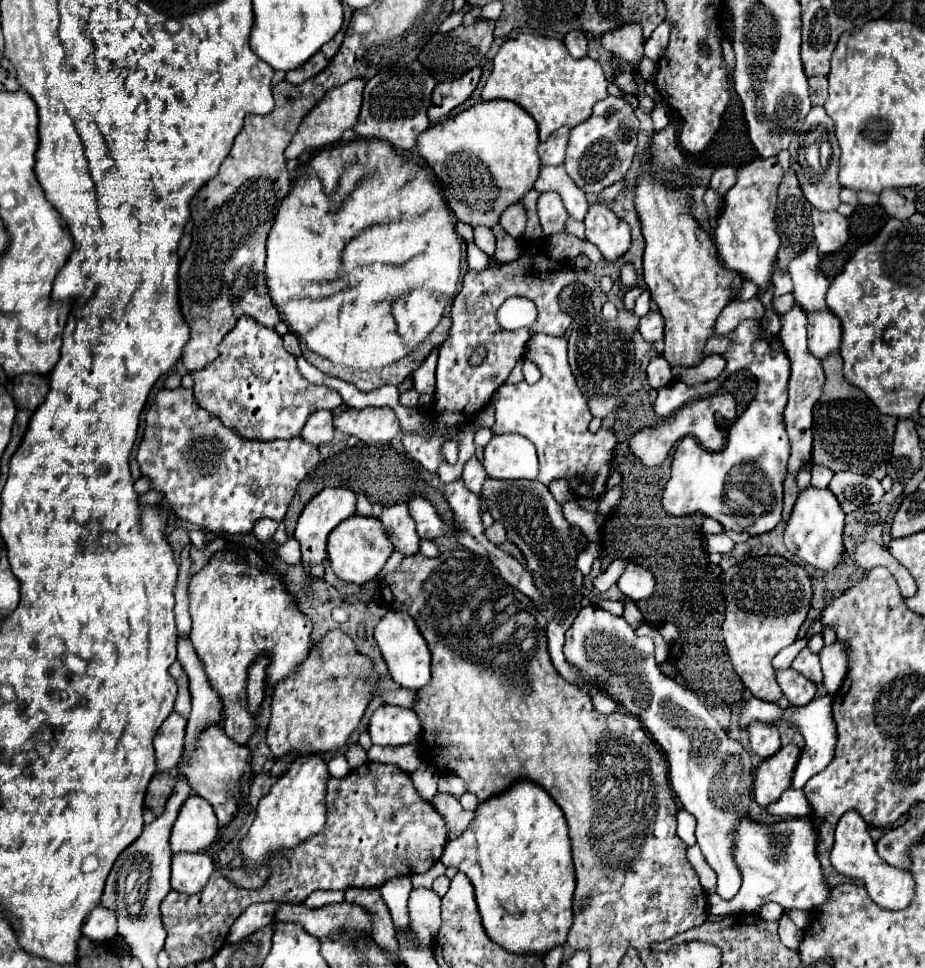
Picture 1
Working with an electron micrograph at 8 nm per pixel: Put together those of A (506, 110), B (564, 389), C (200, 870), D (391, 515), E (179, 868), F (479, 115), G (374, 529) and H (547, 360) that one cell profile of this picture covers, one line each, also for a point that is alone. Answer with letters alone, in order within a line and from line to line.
A F
B H
C E
D
G

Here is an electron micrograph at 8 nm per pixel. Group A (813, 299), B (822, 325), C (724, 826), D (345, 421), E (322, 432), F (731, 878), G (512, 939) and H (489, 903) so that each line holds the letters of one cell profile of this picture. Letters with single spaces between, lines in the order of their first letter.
A
B
C F
D
E
G H

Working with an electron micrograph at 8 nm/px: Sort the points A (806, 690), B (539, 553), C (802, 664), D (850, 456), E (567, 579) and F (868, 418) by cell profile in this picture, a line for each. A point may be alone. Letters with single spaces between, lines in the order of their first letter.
A
B E
C
D F

